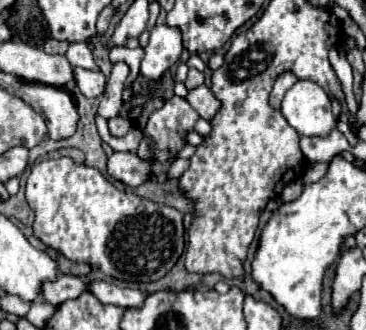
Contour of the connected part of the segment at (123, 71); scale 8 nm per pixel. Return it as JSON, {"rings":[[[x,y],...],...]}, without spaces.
{"rings":[[[126,62],[114,64],[112,74],[108,78],[108,84],[106,84],[104,98],[100,100],[100,106],[98,106],[98,114],[102,118],[116,118],[118,116],[118,110],[122,106],[122,88],[124,88],[128,74],[130,74],[130,68]]]}

